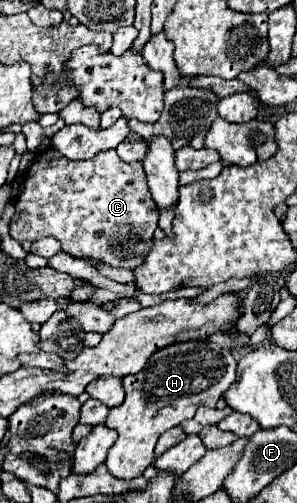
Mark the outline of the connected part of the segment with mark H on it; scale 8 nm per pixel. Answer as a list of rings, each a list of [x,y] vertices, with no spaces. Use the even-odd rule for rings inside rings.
[[[188,341],[174,343],[158,349],[152,355],[152,363],[138,375],[124,377],[126,399],[120,407],[110,409],[106,427],[118,431],[116,443],[108,451],[106,467],[116,479],[134,479],[144,473],[148,465],[154,463],[154,447],[158,437],[192,419],[192,397],[216,397],[216,391],[224,391],[224,383],[214,373],[202,371],[226,371],[226,389],[236,381],[236,359],[230,349],[222,349],[208,341]]]

